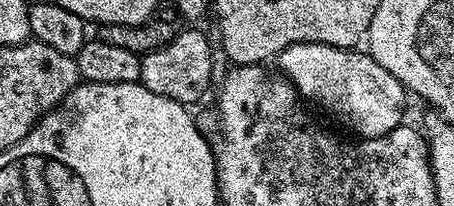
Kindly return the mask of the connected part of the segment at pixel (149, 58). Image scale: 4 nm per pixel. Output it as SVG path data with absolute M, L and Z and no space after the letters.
M182 28L162 49L156 49L154 53L146 53L141 57L140 84L155 91L155 95L163 95L186 107L192 106L192 101L199 100L208 91L209 85L214 84L214 50L214 46L209 46L208 39L199 30Z

